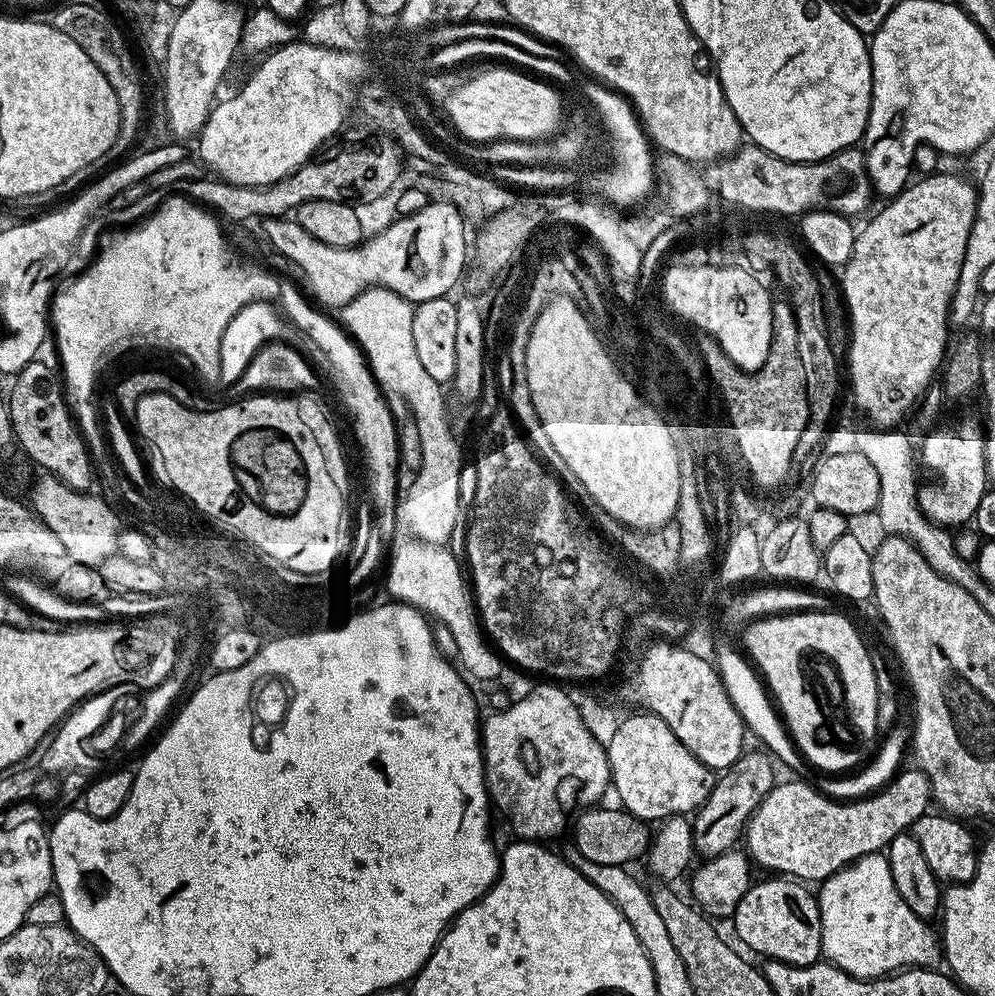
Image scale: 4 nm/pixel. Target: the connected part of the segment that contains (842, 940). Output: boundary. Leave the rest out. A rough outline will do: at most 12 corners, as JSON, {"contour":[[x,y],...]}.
{"contour":[[887,855],[819,885],[823,959],[859,980],[942,960]]}

